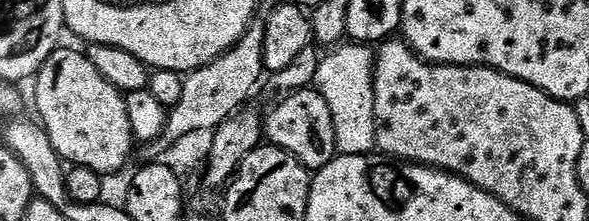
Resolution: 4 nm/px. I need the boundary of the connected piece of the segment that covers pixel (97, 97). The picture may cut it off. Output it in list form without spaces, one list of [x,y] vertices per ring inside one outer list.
[[[64,46],[53,52],[35,77],[35,84],[39,123],[43,124],[61,160],[107,174],[118,171],[131,158],[134,141],[124,96],[98,74],[83,51],[71,52]]]

